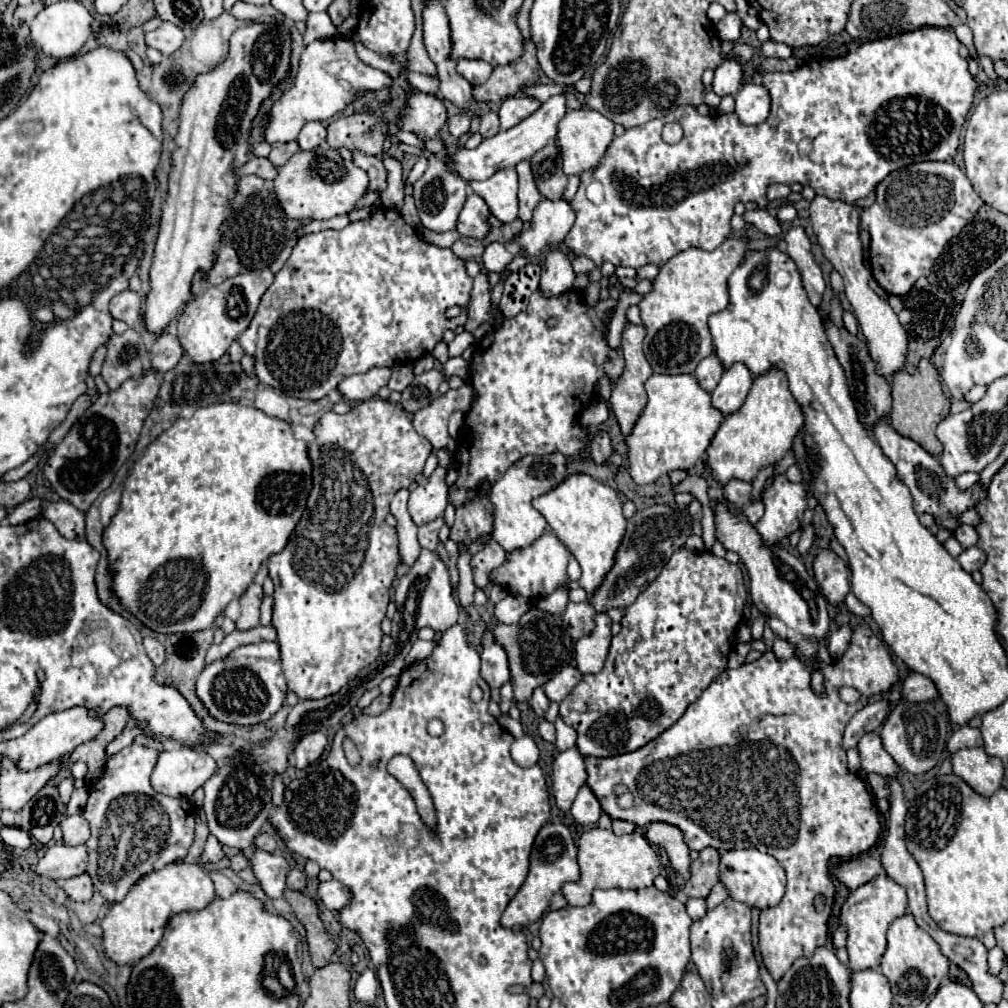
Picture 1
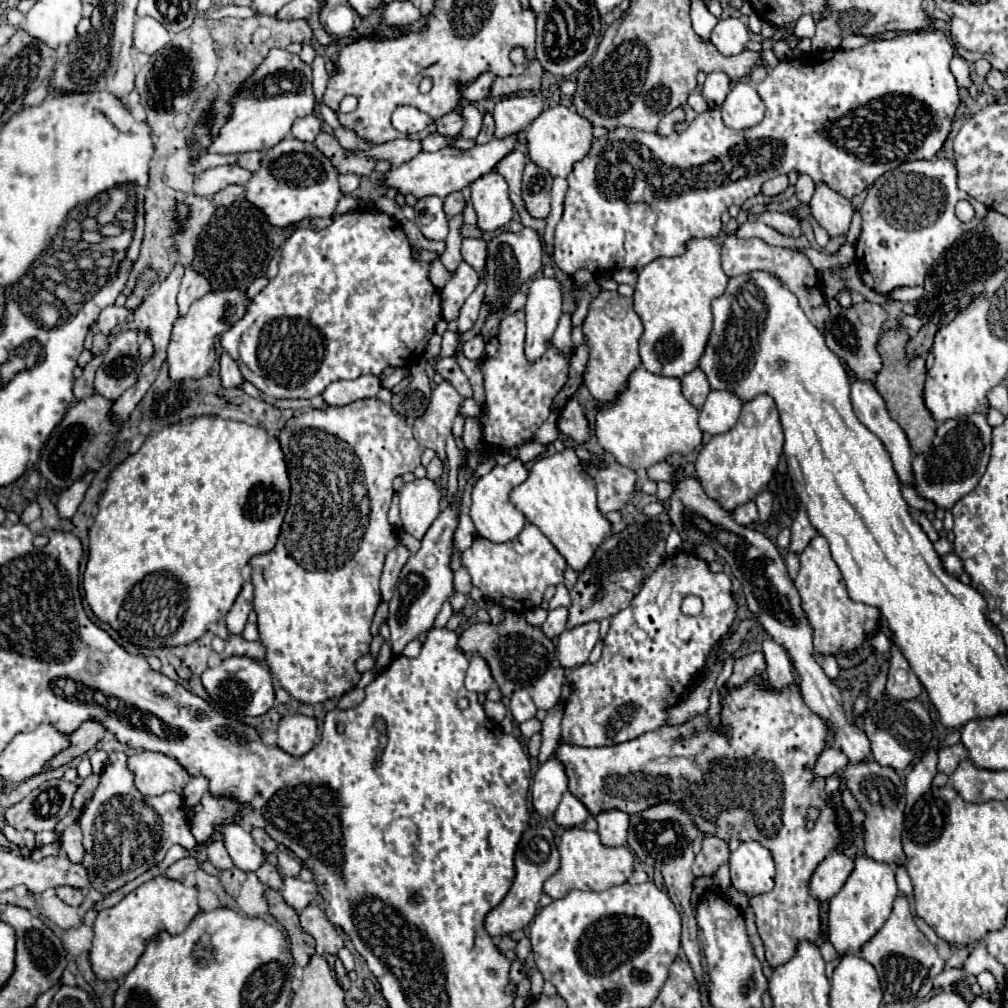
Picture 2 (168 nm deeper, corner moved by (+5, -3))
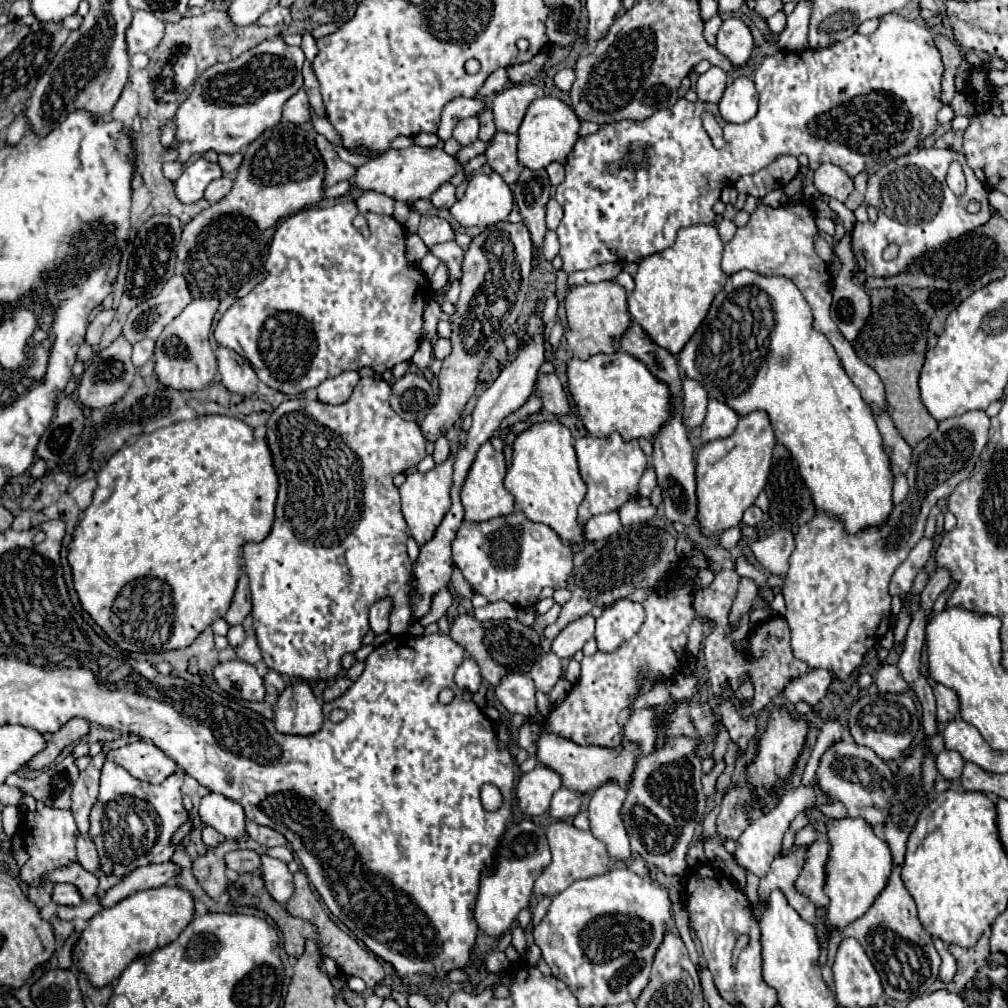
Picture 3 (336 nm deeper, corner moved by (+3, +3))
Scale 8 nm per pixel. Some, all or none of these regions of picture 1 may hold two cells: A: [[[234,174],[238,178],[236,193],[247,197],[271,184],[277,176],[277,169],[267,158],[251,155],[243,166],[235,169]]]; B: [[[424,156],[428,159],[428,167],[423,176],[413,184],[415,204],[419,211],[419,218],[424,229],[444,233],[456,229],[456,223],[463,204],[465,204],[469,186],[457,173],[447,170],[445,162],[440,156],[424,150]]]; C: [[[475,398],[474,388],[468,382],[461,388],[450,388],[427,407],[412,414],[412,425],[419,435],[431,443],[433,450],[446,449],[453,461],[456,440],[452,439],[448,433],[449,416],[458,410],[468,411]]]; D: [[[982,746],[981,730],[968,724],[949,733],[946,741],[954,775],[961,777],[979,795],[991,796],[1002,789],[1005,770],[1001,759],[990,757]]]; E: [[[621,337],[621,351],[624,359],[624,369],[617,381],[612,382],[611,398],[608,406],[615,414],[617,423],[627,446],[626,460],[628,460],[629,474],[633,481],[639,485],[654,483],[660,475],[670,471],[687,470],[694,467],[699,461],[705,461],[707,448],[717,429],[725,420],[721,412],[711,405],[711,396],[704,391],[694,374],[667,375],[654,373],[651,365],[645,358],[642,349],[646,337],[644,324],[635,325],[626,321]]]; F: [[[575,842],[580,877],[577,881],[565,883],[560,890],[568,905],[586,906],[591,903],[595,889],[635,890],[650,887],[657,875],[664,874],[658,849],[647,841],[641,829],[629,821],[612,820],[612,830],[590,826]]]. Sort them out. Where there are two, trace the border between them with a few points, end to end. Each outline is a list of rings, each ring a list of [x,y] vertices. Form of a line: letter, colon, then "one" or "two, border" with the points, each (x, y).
A: two, border (238, 178), (247, 174), (256, 174), (268, 183)
B: one
C: one
D: two, border (981, 747), (960, 748), (951, 757)
E: two, border (654, 374), (643, 384), (646, 395), (644, 407), (634, 421), (630, 431), (623, 437)
F: two, border (612, 829), (616, 834), (630, 833), (637, 829)

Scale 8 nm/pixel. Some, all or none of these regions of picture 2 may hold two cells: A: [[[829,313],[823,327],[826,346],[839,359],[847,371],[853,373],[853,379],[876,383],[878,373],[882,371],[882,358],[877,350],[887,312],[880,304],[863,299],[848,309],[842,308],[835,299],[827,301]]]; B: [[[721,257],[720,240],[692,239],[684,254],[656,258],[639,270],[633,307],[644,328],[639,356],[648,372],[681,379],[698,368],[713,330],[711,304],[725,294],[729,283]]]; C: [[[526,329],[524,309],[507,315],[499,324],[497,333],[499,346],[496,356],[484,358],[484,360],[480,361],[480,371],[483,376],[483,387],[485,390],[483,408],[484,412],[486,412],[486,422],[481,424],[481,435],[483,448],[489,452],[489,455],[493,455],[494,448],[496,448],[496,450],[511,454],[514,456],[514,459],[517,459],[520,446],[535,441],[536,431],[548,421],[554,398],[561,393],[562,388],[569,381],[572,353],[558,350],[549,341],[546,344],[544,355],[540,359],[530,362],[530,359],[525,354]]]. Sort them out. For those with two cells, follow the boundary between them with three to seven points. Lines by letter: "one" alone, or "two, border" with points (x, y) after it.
A: one
B: one
C: one

